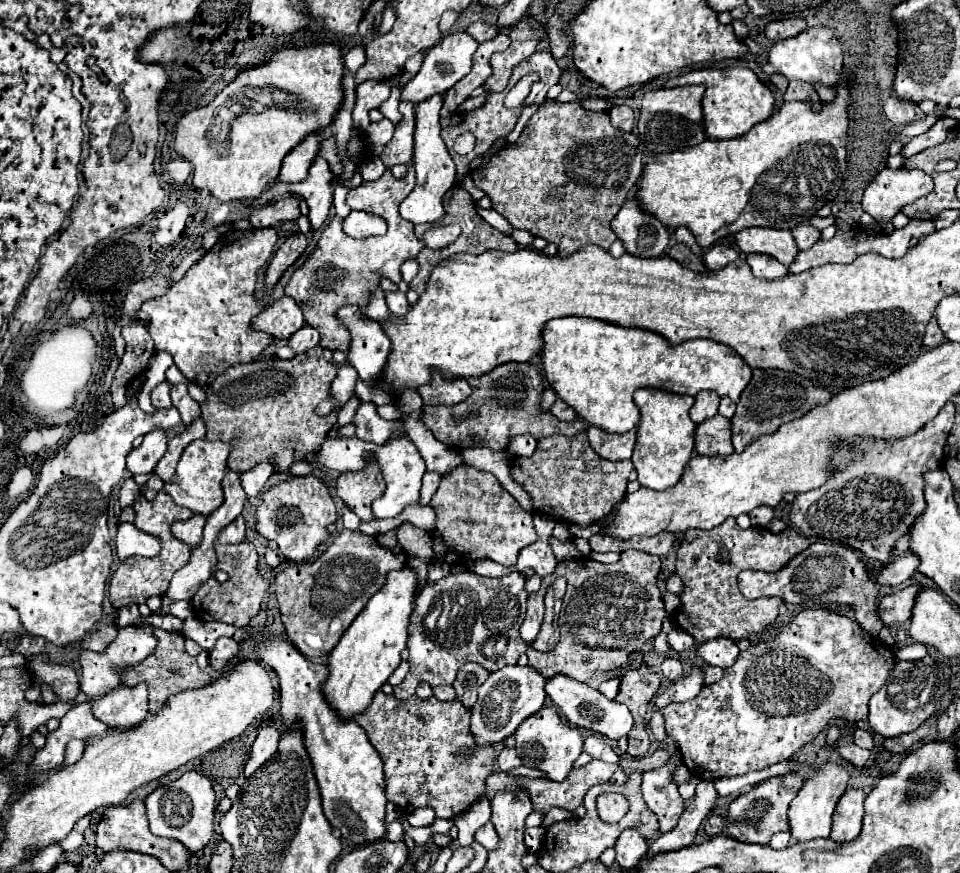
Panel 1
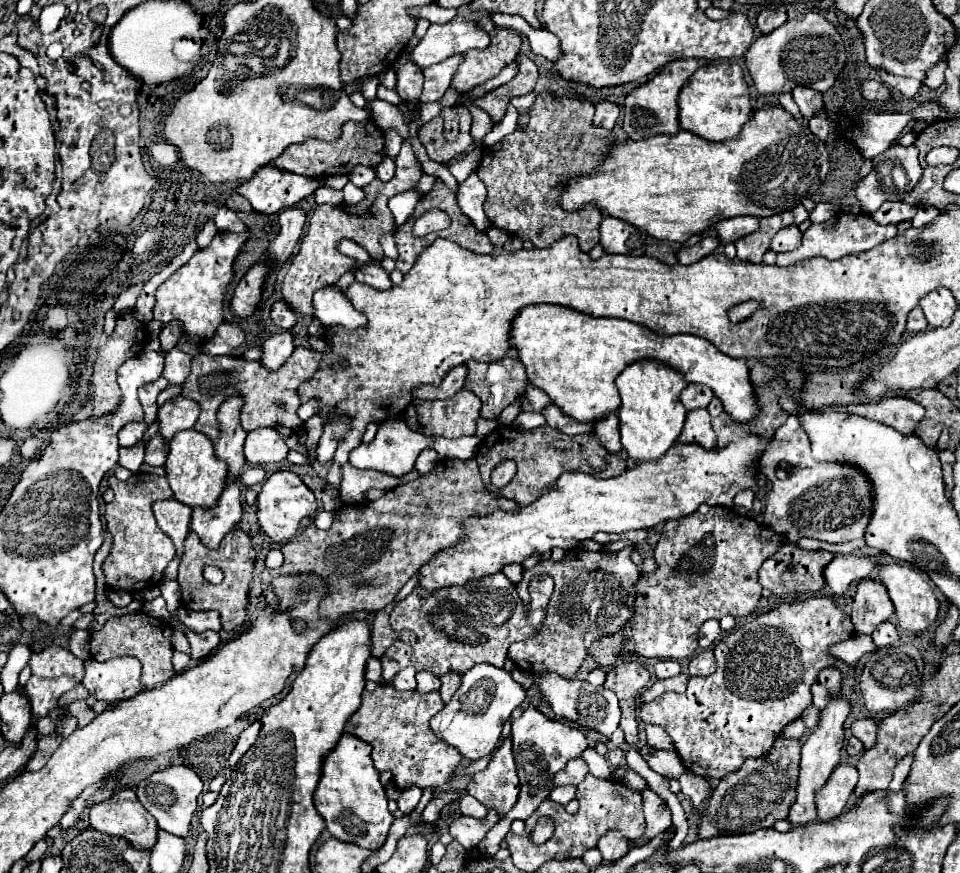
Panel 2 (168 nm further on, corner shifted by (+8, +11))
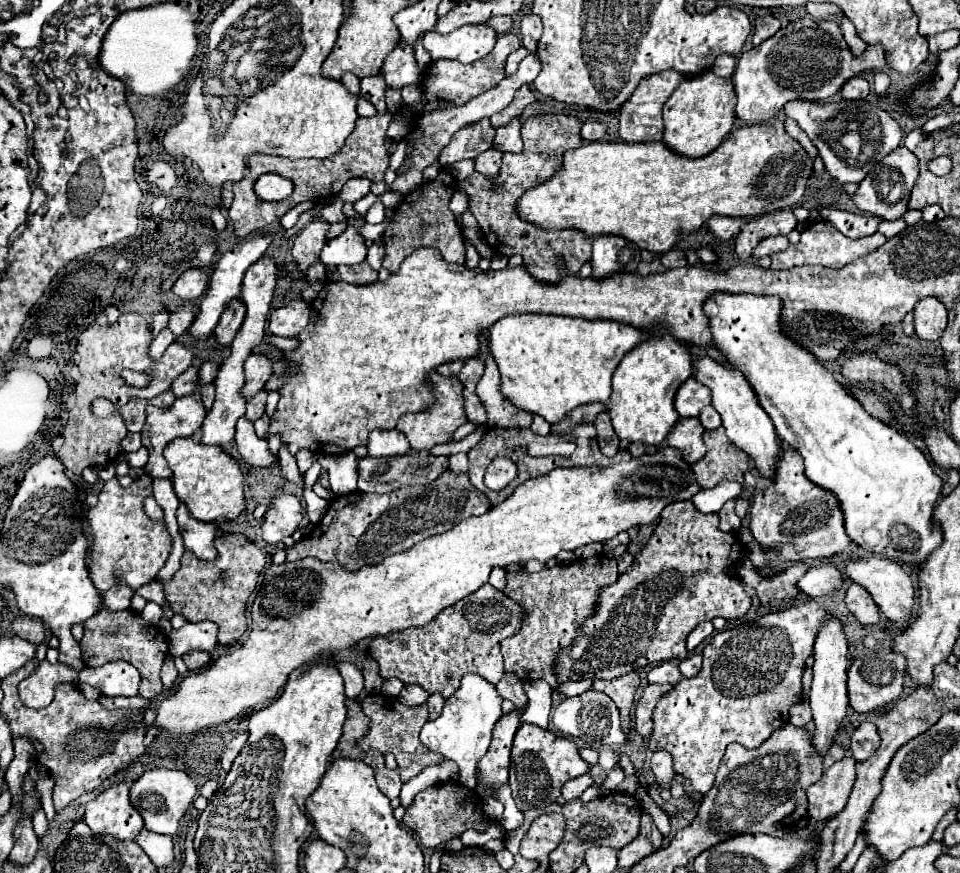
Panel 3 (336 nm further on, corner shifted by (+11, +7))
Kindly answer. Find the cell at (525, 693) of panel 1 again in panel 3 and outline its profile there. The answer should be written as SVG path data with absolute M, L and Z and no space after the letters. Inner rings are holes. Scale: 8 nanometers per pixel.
M469 674L461 680L459 690L445 700L443 712L437 720L427 722L421 730L421 742L431 752L437 752L449 760L453 760L461 768L461 784L475 788L475 770L477 762L485 756L491 744L491 730L495 722L501 718L501 702L503 698L497 694L495 686L487 680L481 680L477 674Z

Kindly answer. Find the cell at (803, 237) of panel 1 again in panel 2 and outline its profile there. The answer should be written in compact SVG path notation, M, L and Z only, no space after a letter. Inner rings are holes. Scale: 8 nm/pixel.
M792 224L792 226L786 226L786 228L782 228L776 236L774 236L774 240L772 240L772 250L776 250L776 252L788 252L788 250L796 250L798 246L800 246L800 240L802 240L802 232L800 232L800 228L796 226L796 224Z

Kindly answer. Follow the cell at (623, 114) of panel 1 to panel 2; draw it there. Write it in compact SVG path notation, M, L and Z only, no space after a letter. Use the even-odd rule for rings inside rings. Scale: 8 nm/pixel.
M602 100L596 104L596 116L594 116L594 124L596 126L604 126L608 130L614 128L616 120L620 116L620 108L614 104L614 102L608 102L608 100Z

